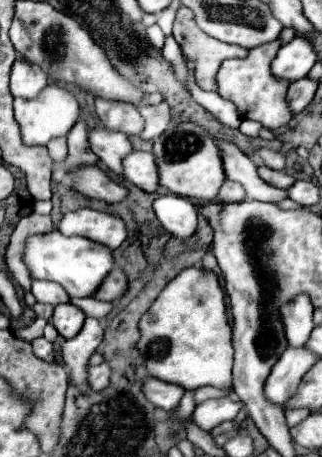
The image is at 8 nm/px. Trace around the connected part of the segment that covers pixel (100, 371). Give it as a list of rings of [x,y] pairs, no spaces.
[[[102,363],[96,367],[90,367],[90,385],[98,385],[98,389],[106,389],[106,385],[110,385],[110,363]]]

